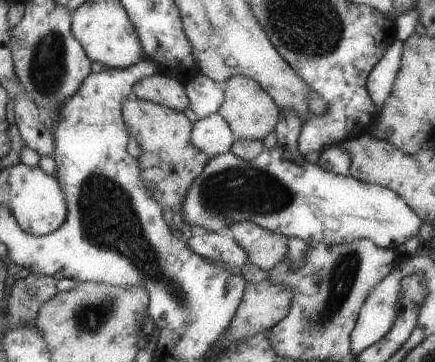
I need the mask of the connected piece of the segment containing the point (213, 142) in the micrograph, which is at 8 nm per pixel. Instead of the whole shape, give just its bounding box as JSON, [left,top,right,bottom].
[189,112,237,157]

